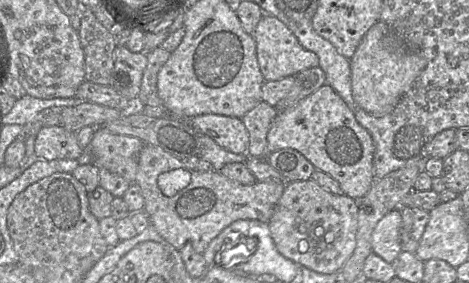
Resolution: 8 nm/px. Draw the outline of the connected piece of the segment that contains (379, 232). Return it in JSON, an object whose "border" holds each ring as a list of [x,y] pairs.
{"border":[[[400,208],[393,209],[378,221],[371,235],[372,252],[390,264],[402,251],[401,221]]]}

